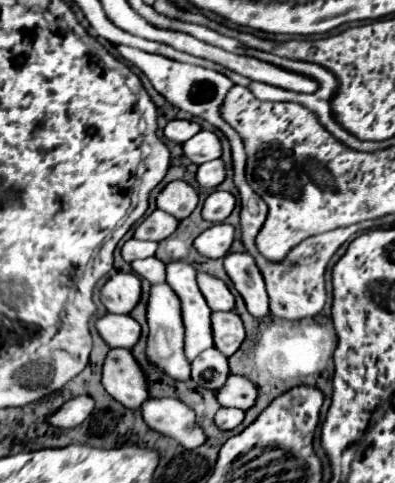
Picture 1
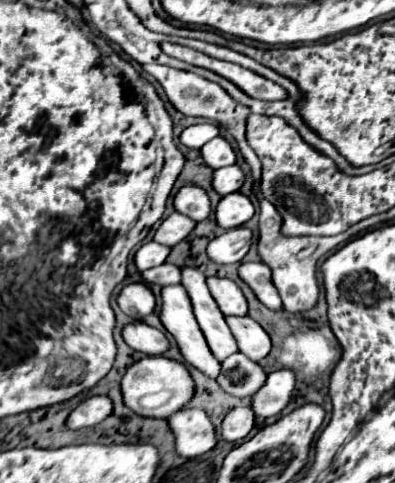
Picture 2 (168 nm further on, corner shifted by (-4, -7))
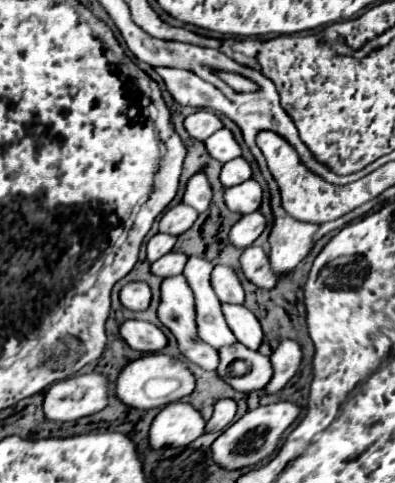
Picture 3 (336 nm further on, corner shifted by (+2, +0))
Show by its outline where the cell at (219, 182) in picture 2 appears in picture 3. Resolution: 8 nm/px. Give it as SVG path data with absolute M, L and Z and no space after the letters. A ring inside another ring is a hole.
M235 158L235 160L229 160L223 164L223 170L221 170L221 182L223 186L235 186L235 184L241 184L245 180L251 178L251 166L245 158Z

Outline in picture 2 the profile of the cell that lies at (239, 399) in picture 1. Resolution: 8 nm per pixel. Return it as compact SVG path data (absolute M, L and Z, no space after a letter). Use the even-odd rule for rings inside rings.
M287 369L267 373L265 383L251 397L253 413L263 419L277 415L289 403L293 385L295 385L295 375Z

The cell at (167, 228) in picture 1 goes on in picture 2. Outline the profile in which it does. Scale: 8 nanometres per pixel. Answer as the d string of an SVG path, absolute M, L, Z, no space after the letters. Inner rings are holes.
M175 211L159 225L153 241L161 243L161 245L167 245L167 247L173 247L179 241L183 241L193 231L193 227L195 227L195 223L189 217Z

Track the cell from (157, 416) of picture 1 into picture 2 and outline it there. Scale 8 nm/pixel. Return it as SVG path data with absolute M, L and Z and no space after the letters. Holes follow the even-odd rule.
M181 409L167 417L167 423L177 439L177 453L185 459L199 457L211 451L217 443L215 429L201 409Z

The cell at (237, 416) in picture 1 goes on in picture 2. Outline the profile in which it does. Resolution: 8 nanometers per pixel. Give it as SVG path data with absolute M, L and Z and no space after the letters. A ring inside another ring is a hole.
M235 407L231 409L225 419L223 419L223 439L225 441L241 441L249 435L249 431L253 429L255 425L255 415L251 411L251 407Z

